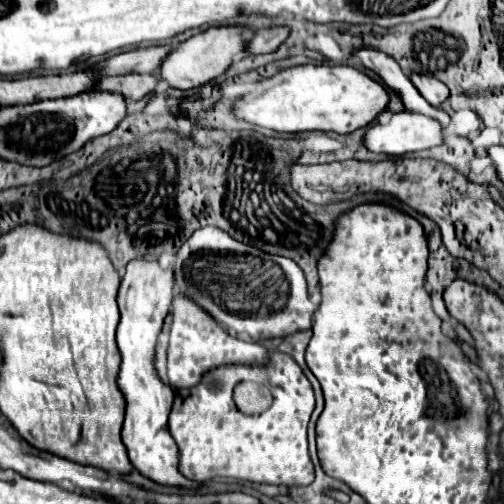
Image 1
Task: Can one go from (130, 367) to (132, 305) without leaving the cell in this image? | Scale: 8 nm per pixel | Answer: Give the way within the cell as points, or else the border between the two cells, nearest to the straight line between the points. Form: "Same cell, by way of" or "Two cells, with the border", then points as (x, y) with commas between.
Same cell, by way of (136, 337)

